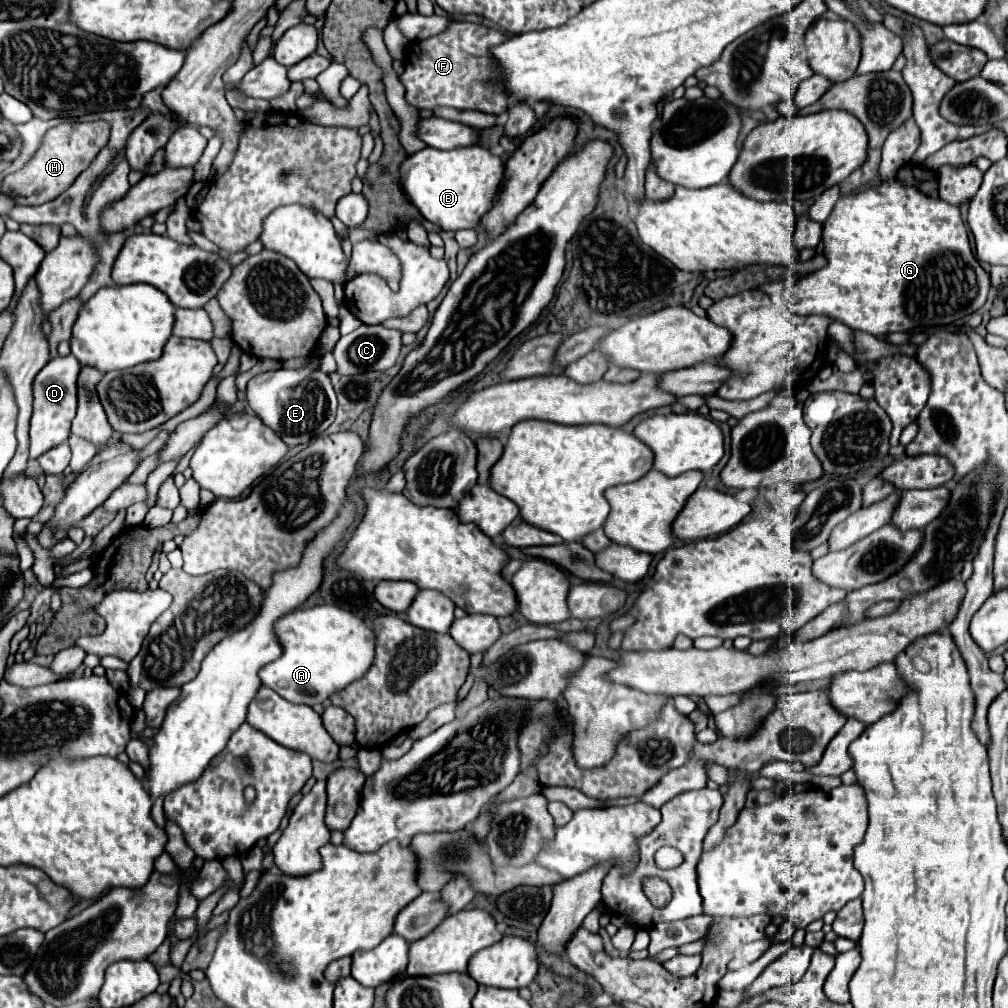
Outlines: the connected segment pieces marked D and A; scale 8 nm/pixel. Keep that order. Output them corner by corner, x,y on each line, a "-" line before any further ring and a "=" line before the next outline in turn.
74,355
52,359
34,379
34,413
30,419
30,459
40,457
48,449
70,437
70,423
76,415
76,377
80,363
=
318,605
304,611
296,609
274,623
274,633
282,647
282,655
264,665
258,677
262,685
292,703
324,703
334,691
360,679
374,659
376,639
372,629
354,613
336,605

